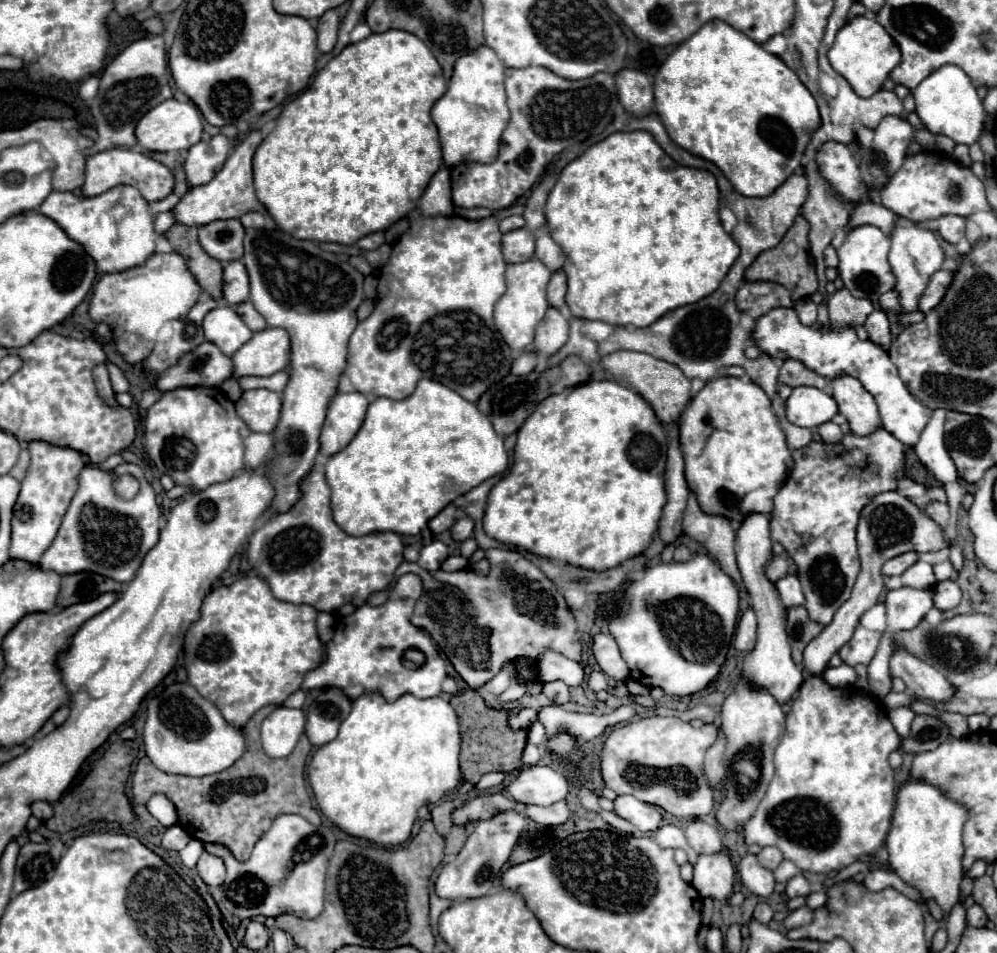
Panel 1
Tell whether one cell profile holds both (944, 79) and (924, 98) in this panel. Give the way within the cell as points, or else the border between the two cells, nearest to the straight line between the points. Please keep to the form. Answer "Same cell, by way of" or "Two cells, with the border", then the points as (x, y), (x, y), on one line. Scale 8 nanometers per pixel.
Same cell, by way of (930, 94)

